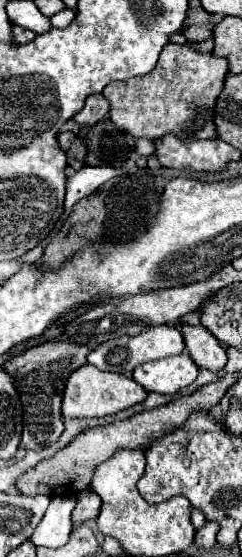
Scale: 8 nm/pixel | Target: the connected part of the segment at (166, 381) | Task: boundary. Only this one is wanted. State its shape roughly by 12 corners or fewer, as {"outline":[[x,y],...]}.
{"outline":[[188,353],[142,363],[132,373],[146,391],[176,393],[198,367]]}

